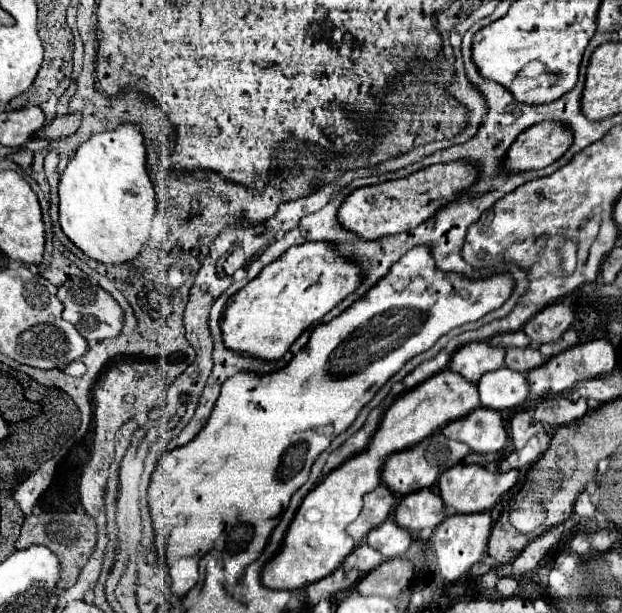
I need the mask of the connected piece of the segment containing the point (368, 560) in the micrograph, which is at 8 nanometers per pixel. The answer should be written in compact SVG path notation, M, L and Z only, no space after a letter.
M358 545L346 559L344 559L344 569L360 569L362 573L368 573L372 569L376 569L380 563L384 561L384 557L380 555L380 551L374 551L368 545Z

